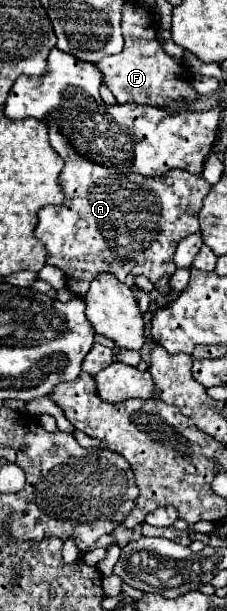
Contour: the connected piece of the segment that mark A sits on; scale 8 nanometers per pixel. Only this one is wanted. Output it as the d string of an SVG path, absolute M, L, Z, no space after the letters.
M48 121L50 145L64 159L64 169L60 173L60 183L64 187L64 203L60 207L42 207L38 211L38 225L34 237L46 245L46 263L60 267L66 273L66 285L78 297L84 297L90 281L100 271L114 273L122 283L132 287L136 275L146 275L160 293L168 293L168 277L176 271L172 261L176 245L180 239L200 230L199 216L204 197L210 191L210 183L200 175L174 169L166 177L144 177L138 173L110 173L96 163L82 159L68 141L60 135L54 121Z

